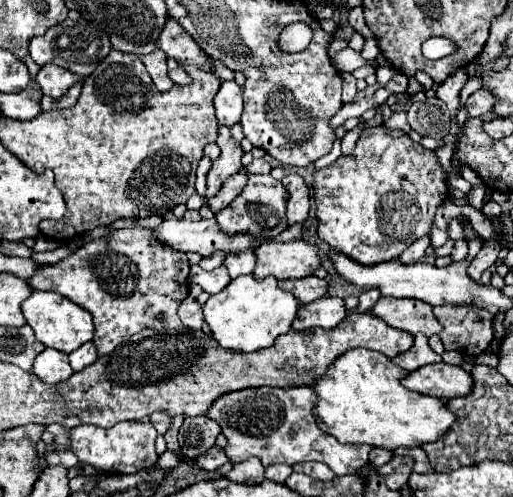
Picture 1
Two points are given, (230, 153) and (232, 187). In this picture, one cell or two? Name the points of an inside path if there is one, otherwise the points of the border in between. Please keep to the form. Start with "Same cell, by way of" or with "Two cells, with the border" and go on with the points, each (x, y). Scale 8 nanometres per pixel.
Two cells, with the border (206, 200), (209, 200), (211, 197), (217, 195), (219, 189), (221, 189), (227, 177), (233, 176), (235, 173), (244, 170)

